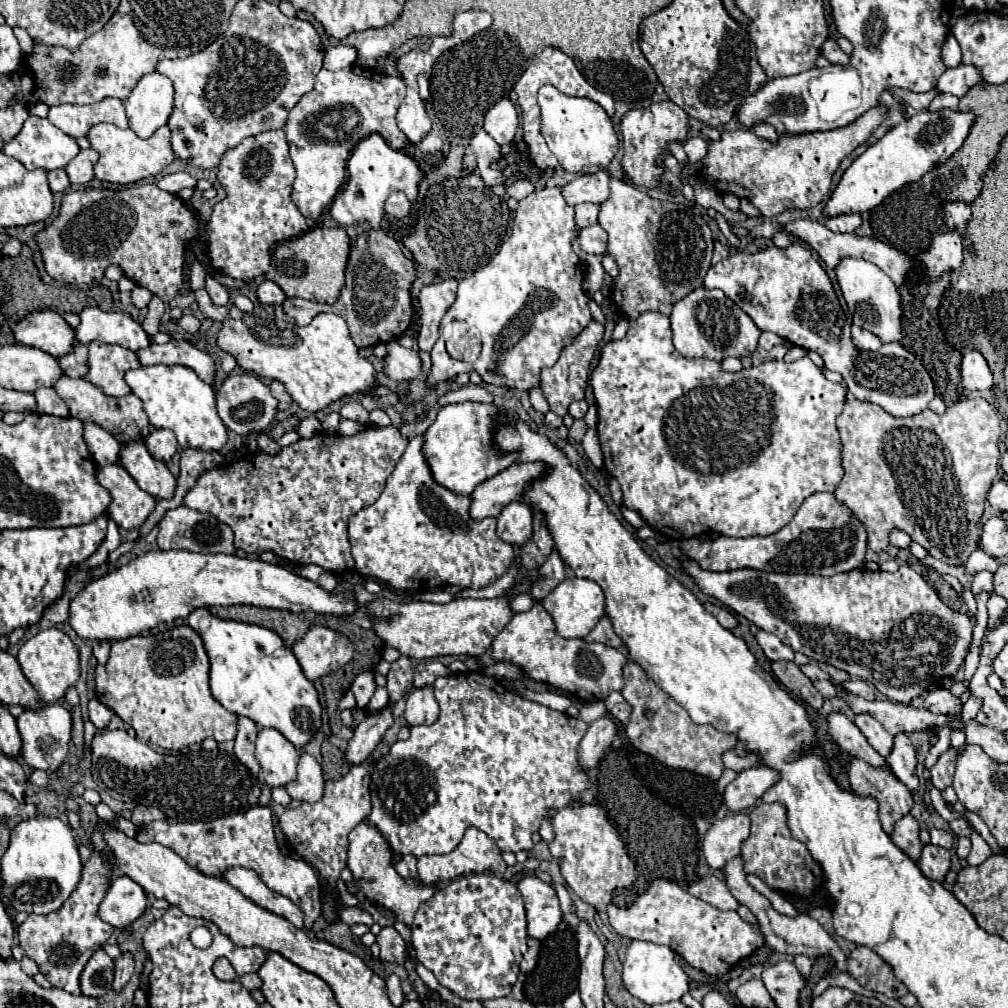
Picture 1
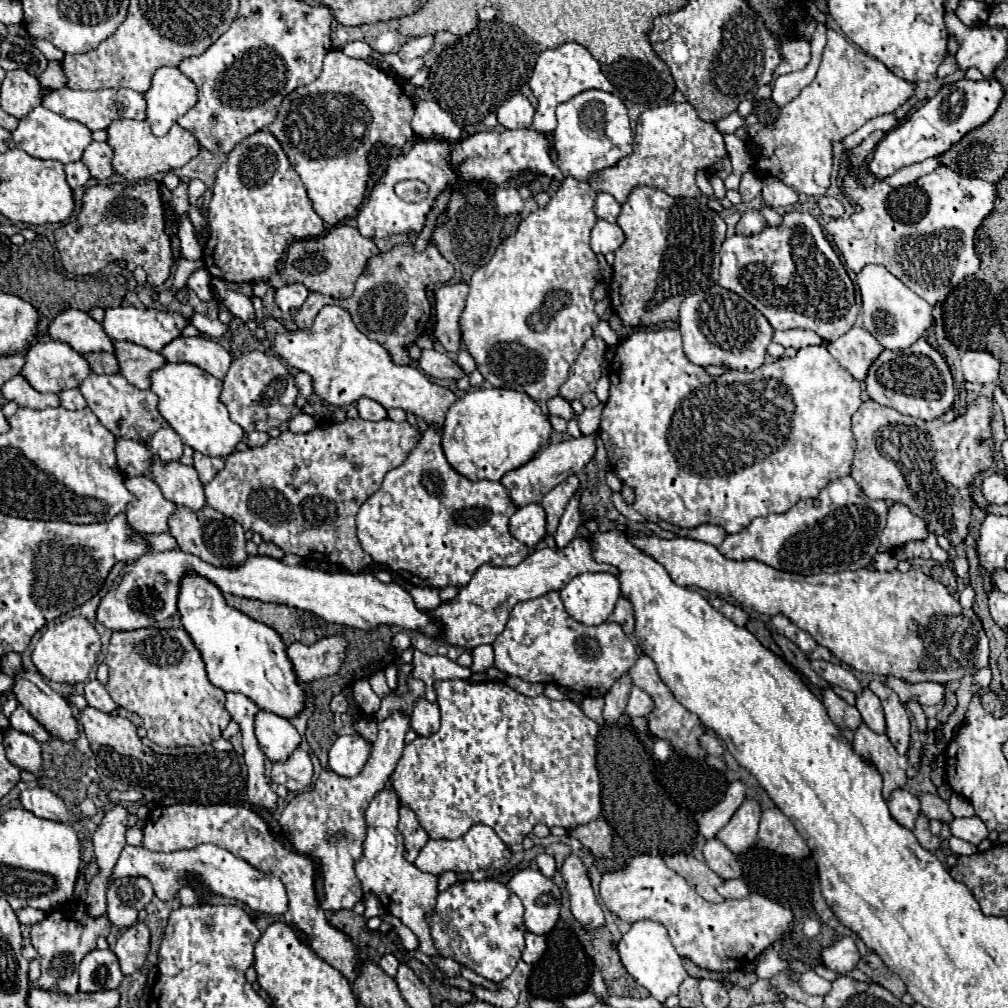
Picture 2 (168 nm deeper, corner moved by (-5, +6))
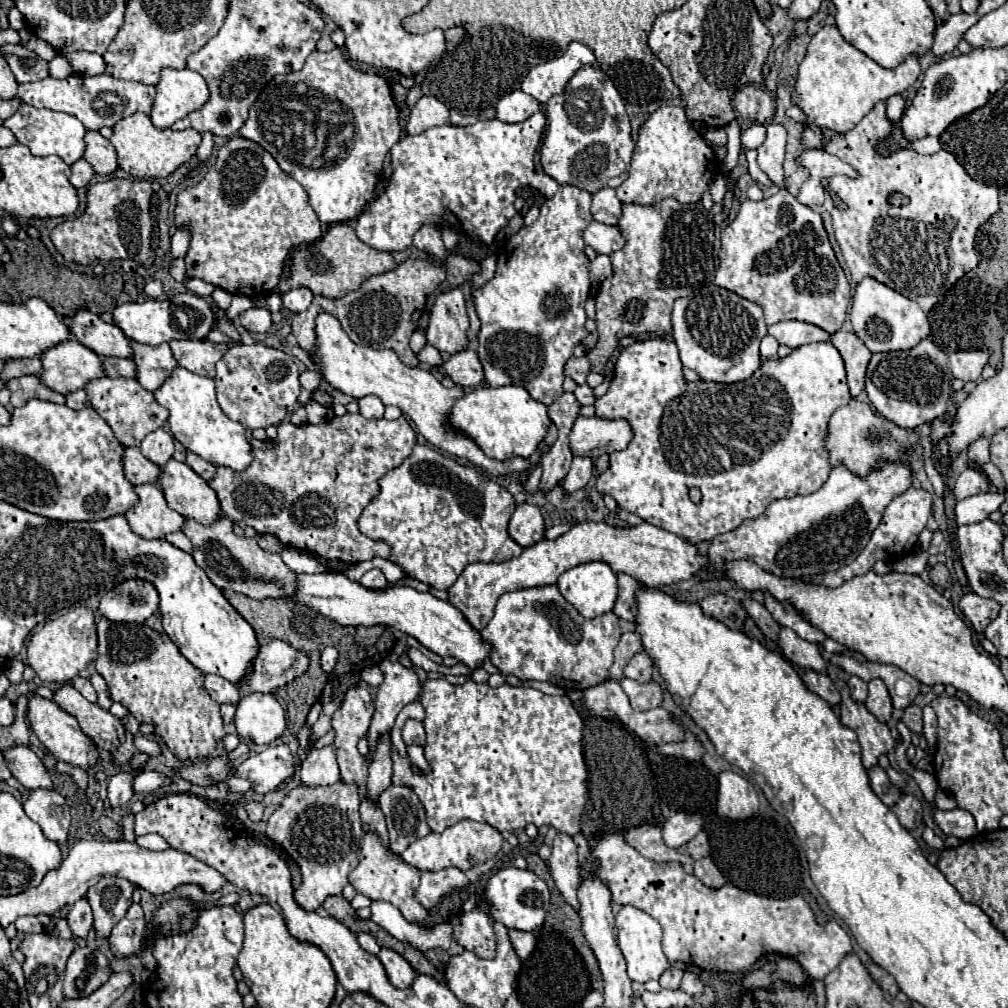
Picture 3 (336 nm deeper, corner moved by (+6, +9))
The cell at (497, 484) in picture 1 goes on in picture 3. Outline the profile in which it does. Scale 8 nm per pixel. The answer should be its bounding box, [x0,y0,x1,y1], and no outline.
[573,415,633,459]

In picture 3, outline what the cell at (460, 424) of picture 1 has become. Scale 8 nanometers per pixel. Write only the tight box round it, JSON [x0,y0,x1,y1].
[449,385,551,461]

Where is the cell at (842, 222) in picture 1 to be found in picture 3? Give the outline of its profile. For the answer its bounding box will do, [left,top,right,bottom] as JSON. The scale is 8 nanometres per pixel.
[797,177,825,207]

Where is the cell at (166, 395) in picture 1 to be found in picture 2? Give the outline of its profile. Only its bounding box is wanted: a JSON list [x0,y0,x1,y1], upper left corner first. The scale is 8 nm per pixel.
[150,364,244,456]

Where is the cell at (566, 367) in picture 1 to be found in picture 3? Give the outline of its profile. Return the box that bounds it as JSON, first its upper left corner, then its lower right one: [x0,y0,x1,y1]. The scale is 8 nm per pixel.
[565,355,589,385]

